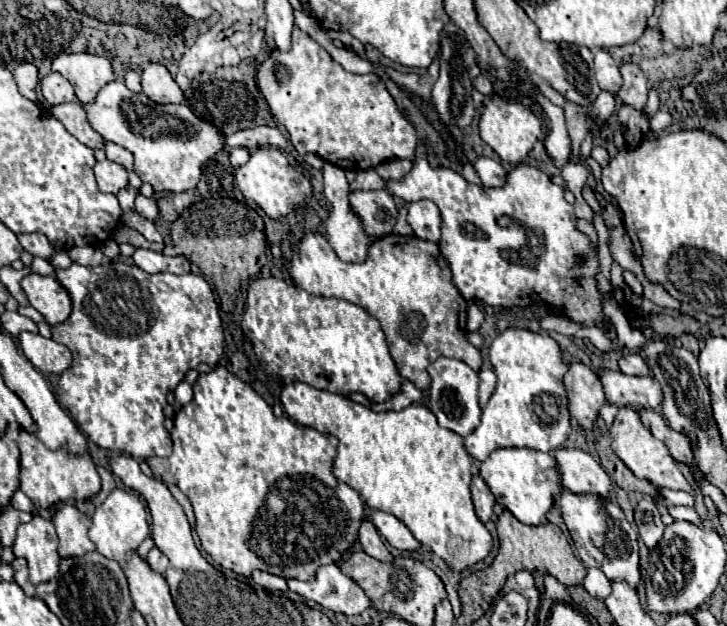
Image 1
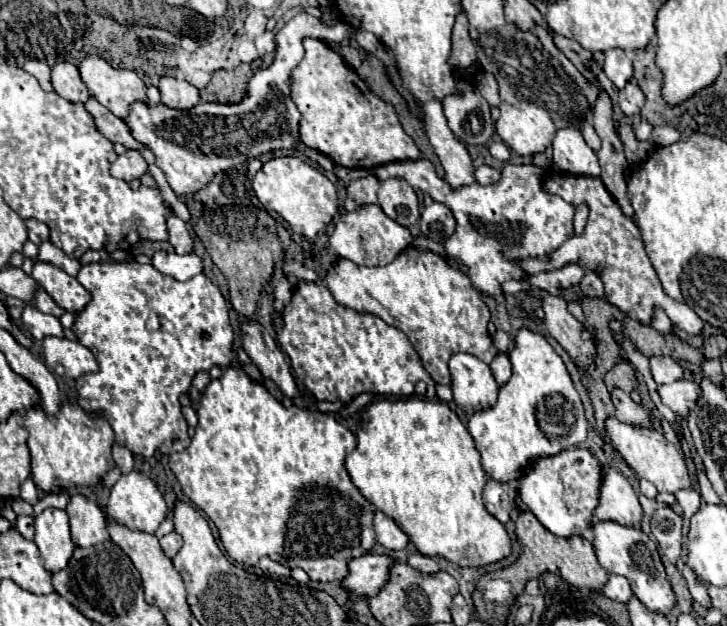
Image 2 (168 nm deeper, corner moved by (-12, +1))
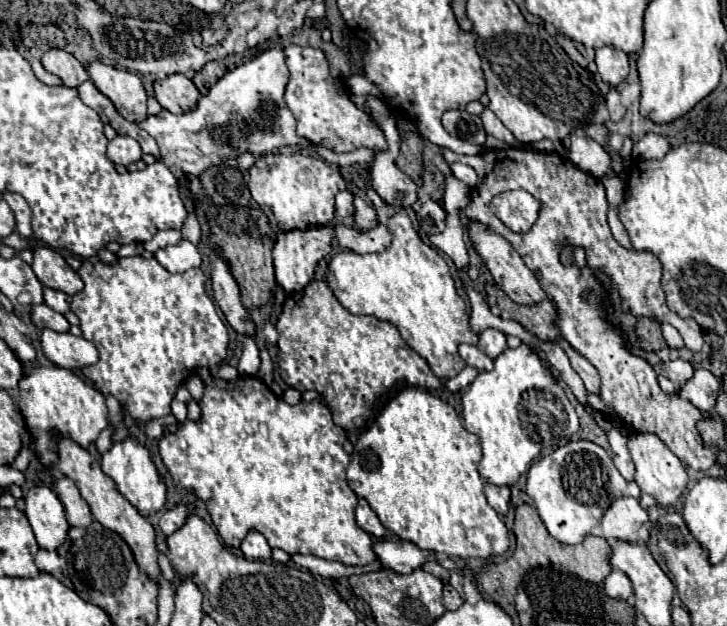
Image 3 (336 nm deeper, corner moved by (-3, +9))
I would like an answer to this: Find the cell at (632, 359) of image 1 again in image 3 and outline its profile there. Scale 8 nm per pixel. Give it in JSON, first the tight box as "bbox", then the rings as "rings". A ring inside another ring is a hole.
{"bbox":[657,360,693,386],"rings":[[[669,360],[669,362],[659,362],[657,364],[657,372],[665,378],[669,378],[675,386],[681,386],[685,380],[691,378],[693,374],[693,366],[685,360]]]}

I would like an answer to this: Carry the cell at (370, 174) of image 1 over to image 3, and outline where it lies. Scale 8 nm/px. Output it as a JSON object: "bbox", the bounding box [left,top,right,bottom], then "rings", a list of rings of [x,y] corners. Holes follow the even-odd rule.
{"bbox":[335,190,353,216],"rings":[[[343,190],[335,196],[335,210],[339,216],[351,216],[353,214],[353,194],[349,190]]]}

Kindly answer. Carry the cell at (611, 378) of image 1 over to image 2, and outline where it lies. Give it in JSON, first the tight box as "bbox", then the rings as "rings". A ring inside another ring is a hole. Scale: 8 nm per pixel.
{"bbox":[658,380,702,418],"rings":[[[680,380],[680,382],[658,386],[658,394],[672,412],[680,412],[686,418],[690,410],[696,406],[702,390],[694,380]]]}

